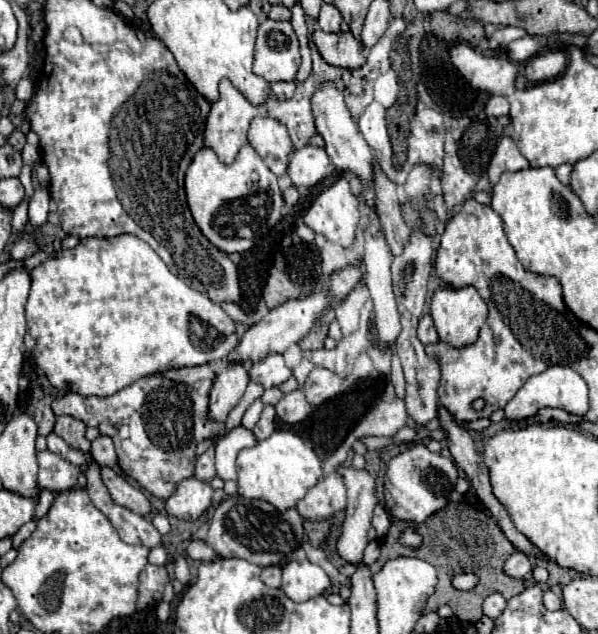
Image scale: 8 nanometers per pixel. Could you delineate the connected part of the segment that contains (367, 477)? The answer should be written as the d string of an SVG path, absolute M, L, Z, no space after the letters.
M337 466L335 472L343 478L349 498L343 534L339 538L337 550L347 562L361 562L363 550L369 542L367 530L371 528L373 508L377 506L375 478L367 470L353 470L345 466Z

